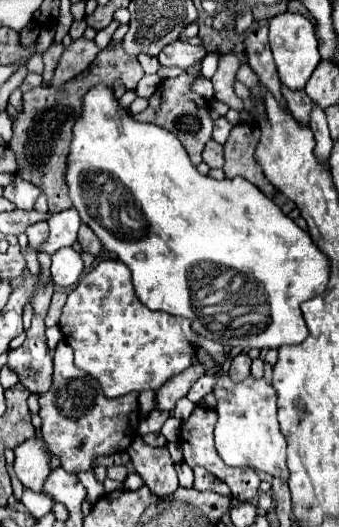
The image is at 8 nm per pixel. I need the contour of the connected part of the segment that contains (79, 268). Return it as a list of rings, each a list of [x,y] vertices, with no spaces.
[[[63,247],[53,255],[53,265],[51,265],[51,275],[53,283],[61,289],[73,287],[83,273],[83,261],[81,253],[75,251],[73,247]]]

